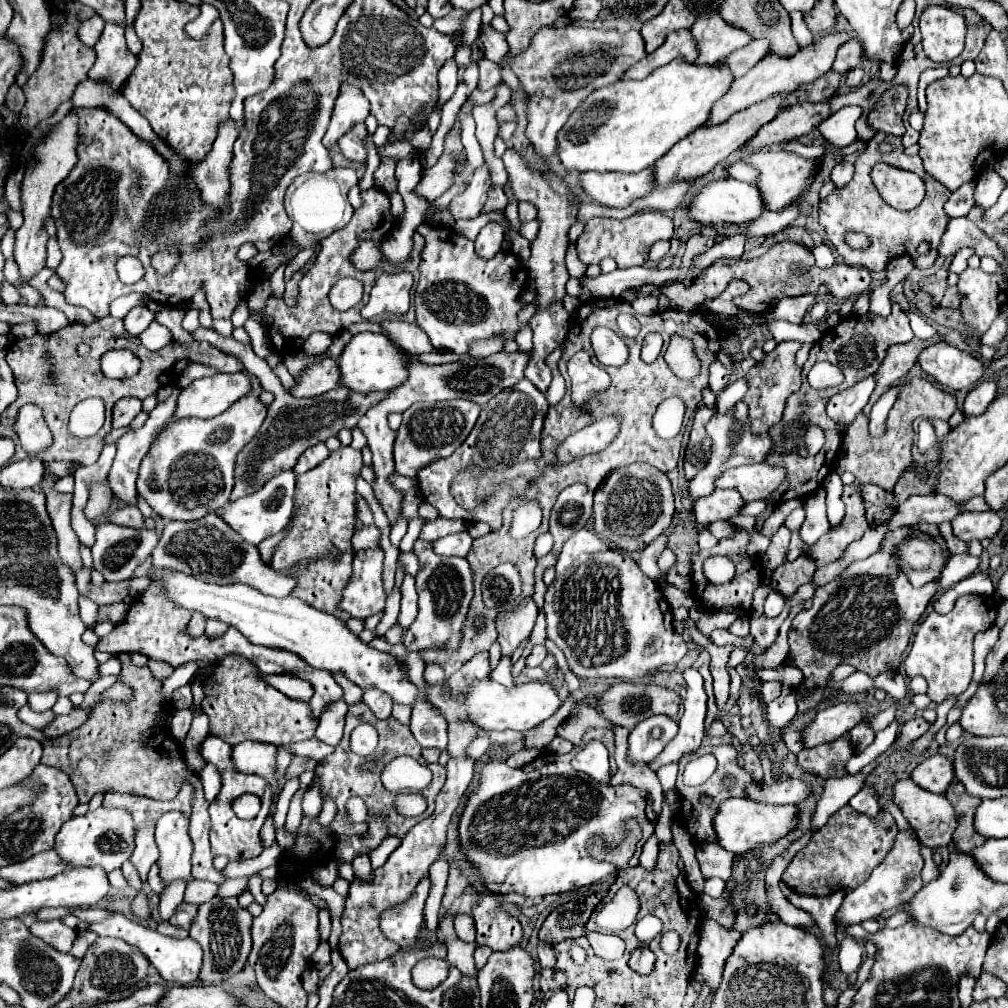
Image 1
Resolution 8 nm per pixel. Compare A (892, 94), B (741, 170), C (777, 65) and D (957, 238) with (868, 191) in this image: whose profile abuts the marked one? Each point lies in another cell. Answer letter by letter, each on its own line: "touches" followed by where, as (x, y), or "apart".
A: touches (889, 133)
B: apart
C: apart
D: touches (941, 238)

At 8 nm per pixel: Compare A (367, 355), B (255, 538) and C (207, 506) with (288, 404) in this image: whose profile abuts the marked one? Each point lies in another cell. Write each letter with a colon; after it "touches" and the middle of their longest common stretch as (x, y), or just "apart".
A: touches (371, 391)
B: touches (263, 485)
C: touches (241, 450)

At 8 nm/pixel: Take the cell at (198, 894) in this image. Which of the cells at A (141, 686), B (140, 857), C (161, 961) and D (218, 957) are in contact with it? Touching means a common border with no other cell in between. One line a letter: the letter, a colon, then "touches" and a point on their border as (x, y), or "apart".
A: touches (206, 880)
B: apart
C: apart
D: touches (206, 901)

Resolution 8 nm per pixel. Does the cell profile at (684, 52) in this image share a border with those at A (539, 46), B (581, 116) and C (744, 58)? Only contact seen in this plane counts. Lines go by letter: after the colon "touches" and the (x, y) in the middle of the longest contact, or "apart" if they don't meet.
A: touches (633, 64)
B: touches (657, 68)
C: apart

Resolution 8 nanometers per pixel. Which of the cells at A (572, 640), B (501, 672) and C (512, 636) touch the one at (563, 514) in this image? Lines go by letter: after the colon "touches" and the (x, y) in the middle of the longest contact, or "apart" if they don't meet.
A: touches (564, 543)
B: apart
C: touches (535, 604)

